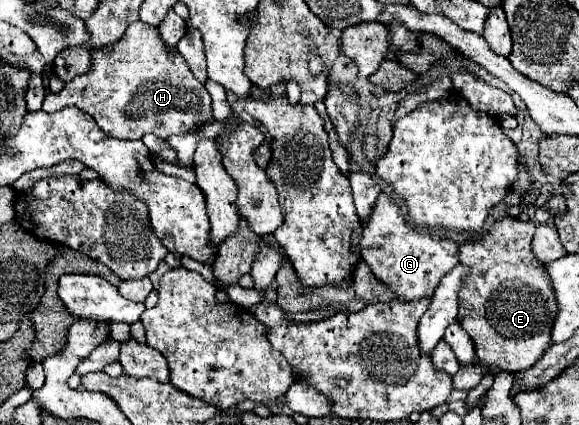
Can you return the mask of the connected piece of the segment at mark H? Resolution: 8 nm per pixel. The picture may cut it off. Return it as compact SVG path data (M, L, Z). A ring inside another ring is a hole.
M142 21L130 23L130 27L124 31L124 37L116 43L90 51L88 73L74 77L64 85L60 93L46 93L42 109L54 113L56 109L62 109L66 105L76 105L82 111L90 113L96 123L116 139L142 139L146 133L154 133L160 139L166 139L172 135L190 133L202 123L212 121L212 99L204 83L200 83L192 75L186 59L178 51L174 51L174 47L162 41L158 27L148 27L148 23Z

